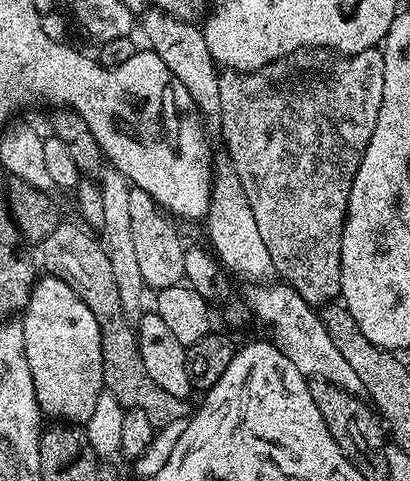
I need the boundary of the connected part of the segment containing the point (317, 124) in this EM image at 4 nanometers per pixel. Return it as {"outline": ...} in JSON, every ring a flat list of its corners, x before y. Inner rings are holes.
{"outline":[[307,47,283,59,272,61,255,71,239,73,229,69,218,76,220,81,220,134,226,142,225,154,230,156,236,169,236,177,240,177,240,185,244,193,248,193,248,205,252,205,252,217,256,217,256,225,260,228,260,238,272,257,272,265,277,278,290,284,304,301,312,305,333,303,341,296,340,285,340,253,342,252,342,230,346,224,348,197,352,189,352,181,356,177,356,169,360,169,360,161,364,157,364,149,368,149,368,141,372,137,372,129,376,129,376,117,380,117,380,105,384,97,384,57,378,47,370,47,355,55,339,55,329,49]]}

